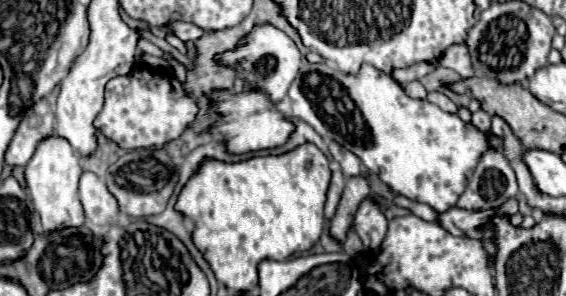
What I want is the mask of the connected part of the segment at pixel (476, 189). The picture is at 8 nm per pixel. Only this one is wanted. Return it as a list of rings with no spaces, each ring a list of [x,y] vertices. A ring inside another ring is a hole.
[[[489,146],[479,158],[475,172],[469,178],[467,190],[461,194],[459,208],[491,208],[503,204],[503,200],[517,196],[517,180],[507,158],[499,148]]]

